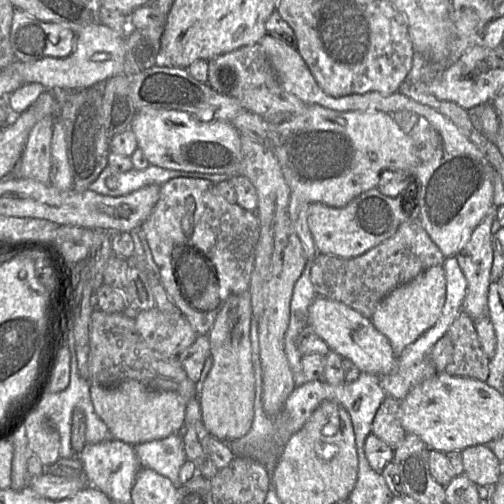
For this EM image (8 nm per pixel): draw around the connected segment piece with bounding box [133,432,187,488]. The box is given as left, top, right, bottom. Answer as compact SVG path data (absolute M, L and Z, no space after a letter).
M181 432L167 438L133 445L142 467L150 468L167 477L178 488L182 484L179 472L187 461Z

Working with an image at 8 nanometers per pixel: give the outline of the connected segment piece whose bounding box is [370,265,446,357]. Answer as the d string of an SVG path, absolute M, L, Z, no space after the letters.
M441 265L430 267L410 282L393 289L375 308L370 320L383 334L396 357L429 330L439 319L446 298L446 278Z

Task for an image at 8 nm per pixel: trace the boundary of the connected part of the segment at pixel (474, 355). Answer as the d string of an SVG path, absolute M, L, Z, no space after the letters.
M461 312L449 327L447 335L452 341L453 353L444 371L451 376L486 381L490 372L490 359L482 349L474 321Z

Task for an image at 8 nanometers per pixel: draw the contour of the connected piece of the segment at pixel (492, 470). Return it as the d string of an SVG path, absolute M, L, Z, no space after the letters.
M474 445L462 452L464 473L476 485L493 487L500 479L502 463L486 445Z

